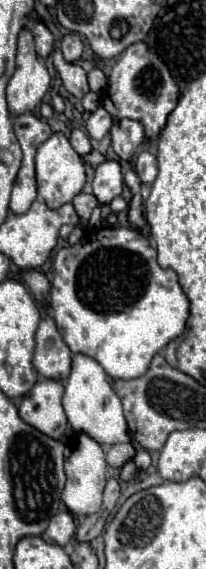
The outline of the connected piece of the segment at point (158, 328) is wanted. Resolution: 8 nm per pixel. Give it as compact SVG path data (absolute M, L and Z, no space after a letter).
M132 228L88 230L74 246L60 248L54 256L50 306L72 354L94 358L114 380L140 378L154 354L184 332L190 314L176 274L158 266L148 238Z

